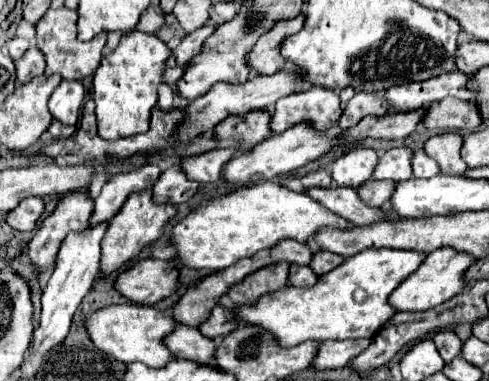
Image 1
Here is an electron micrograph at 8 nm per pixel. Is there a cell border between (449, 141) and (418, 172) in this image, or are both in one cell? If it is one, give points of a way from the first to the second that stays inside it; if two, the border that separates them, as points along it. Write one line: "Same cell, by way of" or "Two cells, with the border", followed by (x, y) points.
Two cells, with the border (422, 147), (427, 156), (434, 158), (439, 163), (440, 173)

